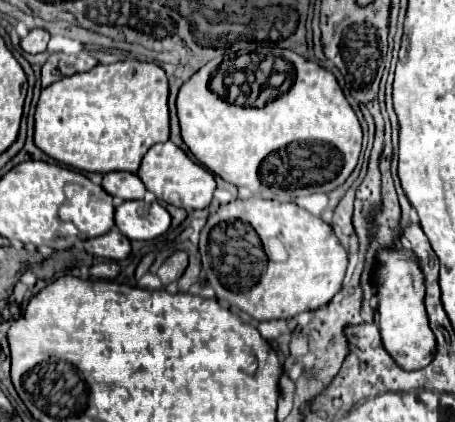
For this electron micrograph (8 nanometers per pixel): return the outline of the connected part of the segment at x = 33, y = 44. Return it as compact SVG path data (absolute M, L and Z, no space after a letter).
M34 28L30 30L30 34L26 38L20 40L20 46L24 52L28 54L40 54L46 50L46 44L50 40L50 34L46 30L40 30L40 28Z

